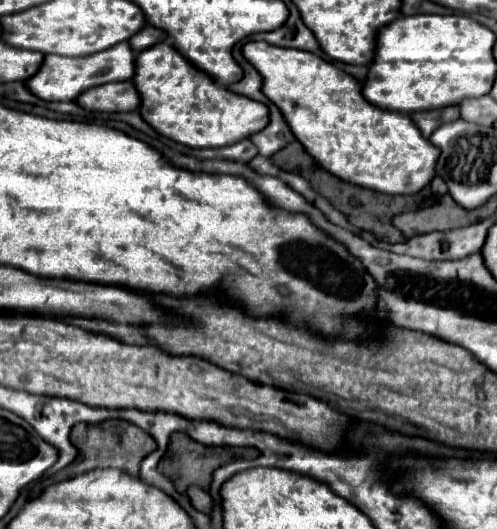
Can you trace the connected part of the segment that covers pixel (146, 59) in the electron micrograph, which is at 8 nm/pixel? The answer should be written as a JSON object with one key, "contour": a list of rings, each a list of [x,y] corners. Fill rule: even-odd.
{"contour":[[[158,43],[156,47],[148,47],[136,57],[136,75],[134,75],[136,91],[140,91],[140,109],[138,113],[142,119],[152,125],[160,135],[182,143],[194,149],[208,149],[208,147],[224,147],[248,139],[250,135],[262,131],[268,125],[268,107],[244,95],[236,95],[228,89],[222,89],[212,77],[192,67],[172,45]]]}

